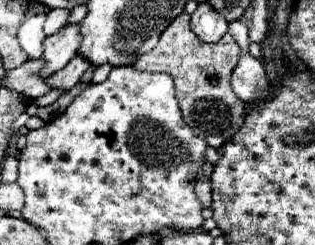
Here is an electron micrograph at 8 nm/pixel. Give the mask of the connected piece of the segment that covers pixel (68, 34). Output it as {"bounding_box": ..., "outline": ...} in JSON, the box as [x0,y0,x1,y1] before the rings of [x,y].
{"bounding_box":[40,25,82,79],"outline":[[[66,25],[56,35],[50,35],[44,39],[44,53],[40,57],[44,61],[44,67],[40,69],[40,77],[44,79],[50,77],[76,55],[78,41],[82,39],[78,29],[80,29],[78,25]]]}

